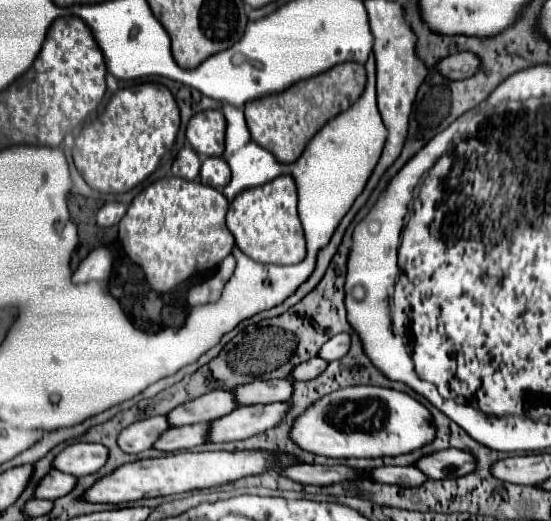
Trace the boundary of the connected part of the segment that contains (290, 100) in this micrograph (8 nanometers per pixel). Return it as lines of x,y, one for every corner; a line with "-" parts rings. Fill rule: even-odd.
356,62
336,64
334,68
318,76
294,82
282,92
246,102
244,106
246,124
250,128
254,142
266,148
268,152
272,152
278,162
284,162
284,164
296,162
304,146
308,144
308,140
330,118
348,110
358,100
360,92
364,90
364,84
366,84
366,70
362,64
356,64

